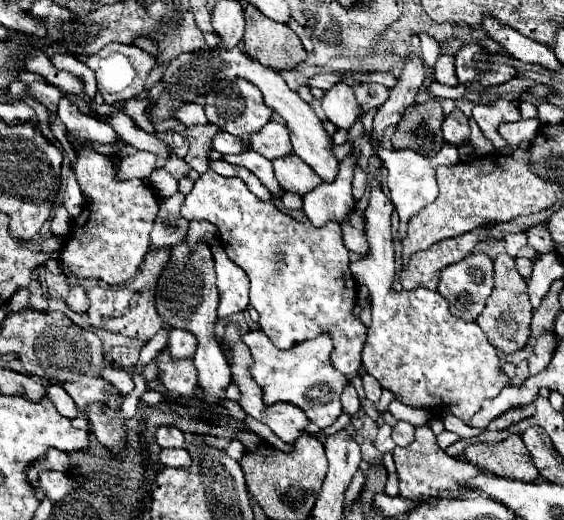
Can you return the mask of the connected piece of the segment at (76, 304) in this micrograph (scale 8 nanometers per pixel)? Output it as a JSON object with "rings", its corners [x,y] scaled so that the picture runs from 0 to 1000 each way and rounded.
{"rings":[[[131,550],[131,554],[124,554],[124,562],[121,562],[121,569],[117,569],[117,585],[121,585],[121,592],[128,596],[128,600],[135,600],[135,604],[152,604],[152,596],[156,596],[156,573],[152,573],[152,562],[149,562],[149,554],[142,554],[142,550]]]}

